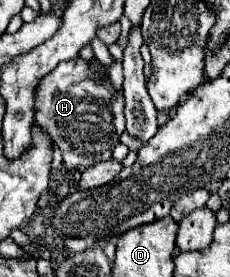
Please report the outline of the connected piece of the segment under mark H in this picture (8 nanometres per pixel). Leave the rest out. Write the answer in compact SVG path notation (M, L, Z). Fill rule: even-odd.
M73 58L61 62L53 72L39 80L35 90L35 122L51 134L55 146L63 154L63 164L69 170L91 166L111 158L111 150L125 130L123 94L111 86L109 78L93 74L91 62Z

